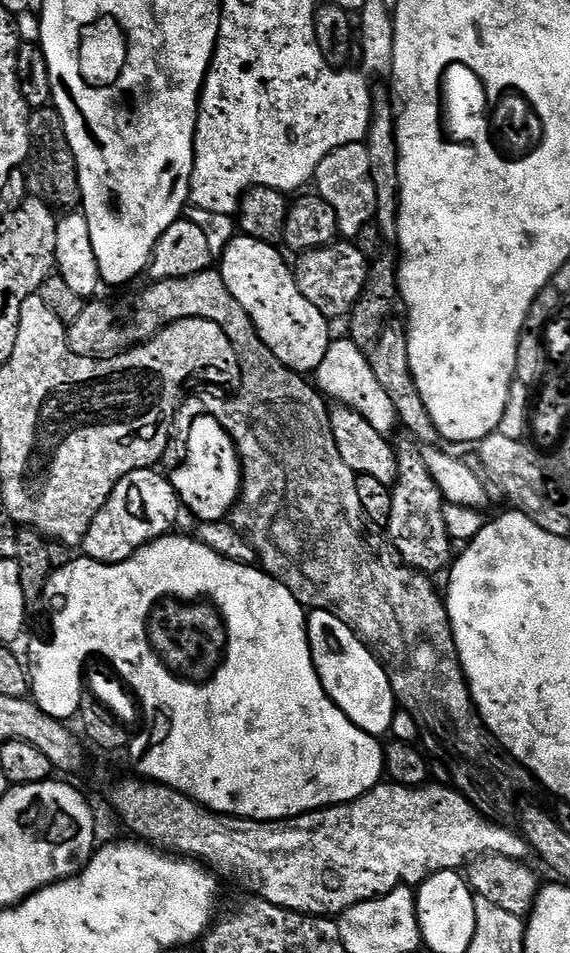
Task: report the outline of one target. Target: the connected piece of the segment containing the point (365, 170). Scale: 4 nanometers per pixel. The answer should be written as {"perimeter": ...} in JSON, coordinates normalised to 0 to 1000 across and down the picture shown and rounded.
{"perimeter":[[[644,150],[600,153],[572,166],[558,174],[551,186],[553,200],[593,225],[593,237],[596,248],[604,250],[625,250],[644,235],[651,236],[660,229],[660,204],[656,199],[656,187],[649,180],[649,162]]]}

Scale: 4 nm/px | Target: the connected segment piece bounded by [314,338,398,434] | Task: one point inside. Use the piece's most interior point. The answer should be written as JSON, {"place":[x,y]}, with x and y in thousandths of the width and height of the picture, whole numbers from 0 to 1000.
{"place":[605,395]}

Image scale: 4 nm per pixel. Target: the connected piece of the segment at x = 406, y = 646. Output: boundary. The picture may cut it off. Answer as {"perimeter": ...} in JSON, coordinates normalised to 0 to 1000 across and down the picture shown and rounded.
{"perimeter":[[[384,284],[277,294],[261,299],[240,308],[226,336],[209,336],[202,325],[177,313],[149,318],[144,329],[116,341],[123,367],[139,374],[202,374],[205,369],[258,357],[263,350],[279,348],[291,341],[326,334],[361,334],[389,342],[389,350],[404,355],[404,363],[411,363],[411,371],[418,371],[421,381],[421,406],[393,418],[400,420],[389,421],[386,429],[375,432],[421,477],[421,524],[407,532],[405,550],[433,562],[461,599],[495,611],[495,615],[502,615],[535,639],[563,638],[584,642],[621,660],[667,692],[667,698],[684,711],[696,740],[730,754],[737,763],[735,775],[744,776],[742,788],[753,794],[767,793],[779,801],[781,808],[793,813],[791,822],[800,830],[811,832],[846,855],[877,858],[882,852],[896,850],[898,839],[877,815],[877,797],[863,790],[867,778],[846,758],[821,723],[821,714],[814,710],[781,626],[765,622],[756,603],[709,591],[686,567],[647,547],[635,535],[626,498],[607,489],[600,476],[593,476],[593,467],[586,465],[577,421],[542,400],[540,404],[528,391],[509,388],[481,376],[474,363],[460,359],[439,329],[432,329],[418,313],[404,308]]]}

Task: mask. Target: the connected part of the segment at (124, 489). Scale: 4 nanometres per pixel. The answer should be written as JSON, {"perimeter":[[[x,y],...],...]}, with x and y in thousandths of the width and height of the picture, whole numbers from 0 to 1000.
{"perimeter":[[[272,490],[235,493],[200,510],[186,531],[172,535],[165,548],[158,548],[158,556],[151,560],[144,572],[144,579],[156,588],[170,588],[175,592],[211,592],[216,588],[225,588],[249,573],[256,573],[265,567],[274,567],[281,562],[293,562],[304,557],[309,545],[319,538],[316,520],[305,514],[300,503],[288,499]]]}

